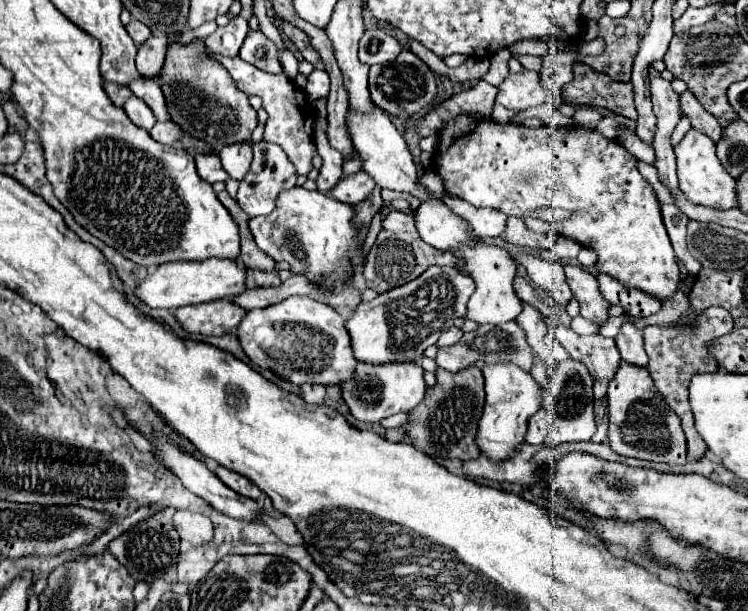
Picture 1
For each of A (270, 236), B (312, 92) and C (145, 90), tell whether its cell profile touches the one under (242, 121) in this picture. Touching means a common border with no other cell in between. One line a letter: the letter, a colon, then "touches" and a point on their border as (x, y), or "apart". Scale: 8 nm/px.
A: apart
B: apart
C: touches (164, 98)

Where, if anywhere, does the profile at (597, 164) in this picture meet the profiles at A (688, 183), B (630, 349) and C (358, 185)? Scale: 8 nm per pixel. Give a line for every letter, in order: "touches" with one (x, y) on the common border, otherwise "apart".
A: apart
B: apart
C: apart

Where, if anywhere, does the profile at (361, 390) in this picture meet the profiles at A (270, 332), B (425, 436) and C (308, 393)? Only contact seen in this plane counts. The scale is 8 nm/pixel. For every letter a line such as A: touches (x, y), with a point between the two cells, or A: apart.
A: touches (353, 377)
B: touches (420, 402)
C: apart

